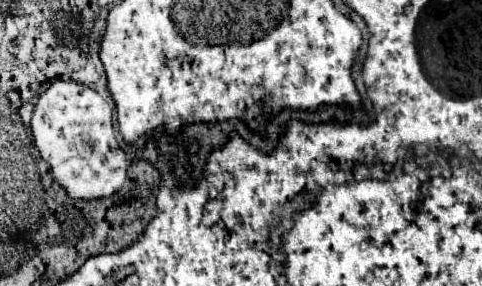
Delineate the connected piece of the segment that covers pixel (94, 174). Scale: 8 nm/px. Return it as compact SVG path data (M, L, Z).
M55 80L35 104L31 116L35 146L51 166L53 180L75 200L110 197L123 186L131 154L123 154L117 146L112 116L111 106L95 90L77 82Z

